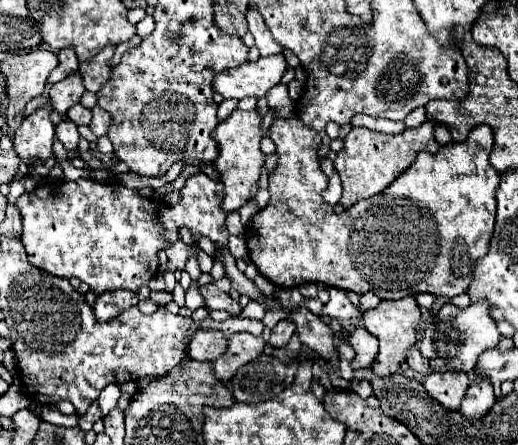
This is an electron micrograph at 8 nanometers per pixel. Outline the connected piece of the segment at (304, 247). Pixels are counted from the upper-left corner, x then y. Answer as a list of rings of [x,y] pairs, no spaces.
[[[289,117],[273,121],[271,139],[277,145],[279,163],[269,175],[269,205],[247,225],[247,247],[259,273],[273,285],[299,287],[303,283],[325,283],[359,295],[375,293],[379,299],[417,297],[419,293],[453,299],[469,289],[473,265],[489,251],[489,237],[493,237],[495,227],[499,173],[489,161],[493,147],[493,131],[489,125],[477,125],[463,143],[443,145],[435,155],[421,151],[415,163],[385,191],[355,203],[343,213],[335,213],[333,205],[321,197],[329,187],[329,177],[321,171],[317,157],[321,137],[305,123],[297,121],[297,117]]]

